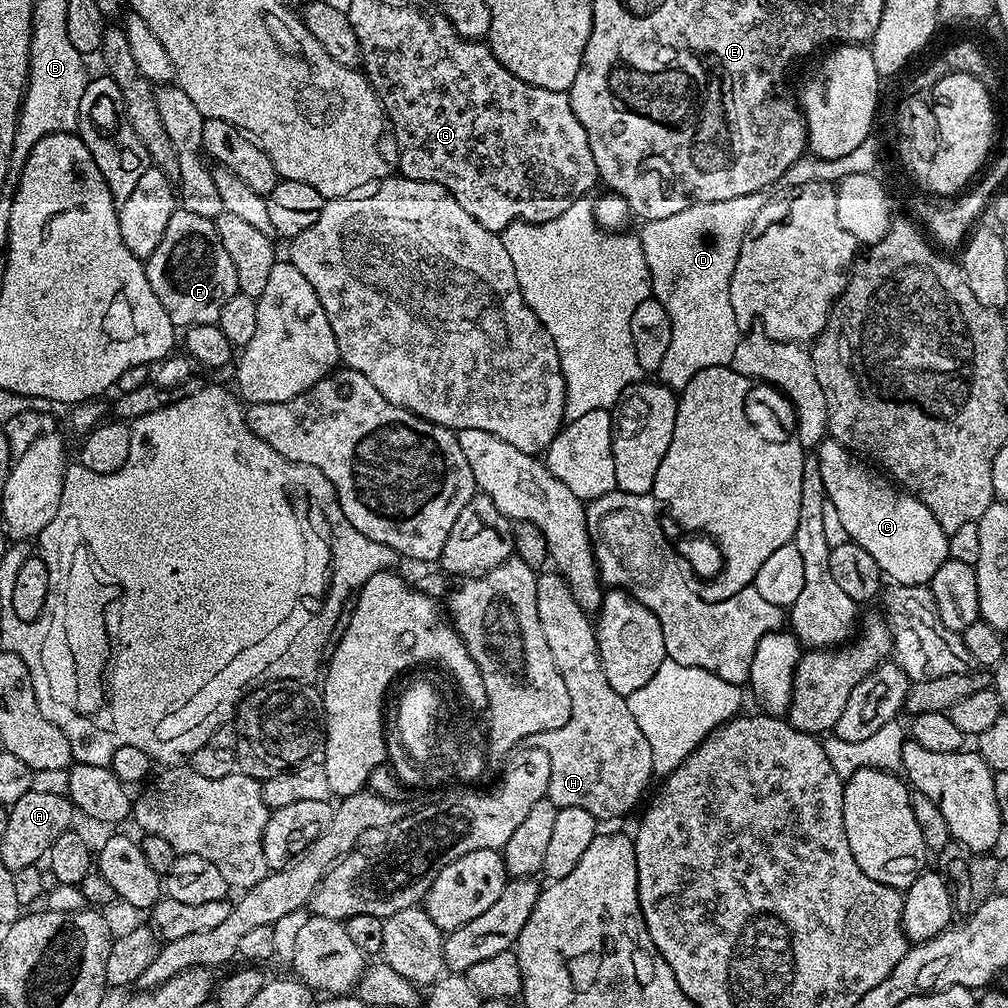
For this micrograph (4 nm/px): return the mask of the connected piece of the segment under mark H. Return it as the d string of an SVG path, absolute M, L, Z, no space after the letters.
M555 570L541 571L536 578L536 598L542 634L550 646L550 654L554 654L554 666L558 666L558 674L562 674L562 682L566 682L566 690L570 694L570 722L566 722L566 726L558 726L558 730L539 732L534 738L535 747L546 750L546 758L550 758L547 799L555 808L578 806L600 822L616 820L639 802L640 795L648 788L648 779L653 779L650 742L646 742L642 730L638 730L638 722L634 722L634 714L630 714L627 699L620 696L610 682L606 682L593 621L568 589L564 577Z

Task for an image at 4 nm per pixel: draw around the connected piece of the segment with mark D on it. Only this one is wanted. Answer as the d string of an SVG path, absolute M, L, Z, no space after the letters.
M762 191L746 194L742 198L726 198L726 202L702 202L694 206L686 206L686 210L678 210L678 214L670 214L670 218L645 220L639 225L641 228L638 228L638 235L642 242L642 254L646 254L646 266L650 270L652 279L652 296L660 301L670 318L670 347L666 350L666 358L662 358L662 366L658 373L659 383L673 390L679 390L686 386L686 382L690 382L690 378L694 378L694 374L698 374L698 370L731 365L734 358L734 346L738 346L742 329L738 326L738 318L734 318L734 306L730 306L730 278L734 274L734 262L738 262L738 250L742 250L744 235L750 230L752 220L758 214L758 210L762 210L762 206L766 206L769 199L769 193Z

